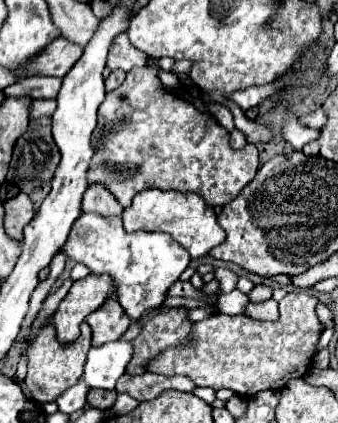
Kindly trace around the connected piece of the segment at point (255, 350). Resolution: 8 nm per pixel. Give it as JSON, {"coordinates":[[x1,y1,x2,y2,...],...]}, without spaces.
{"coordinates":[[288,293,280,303,280,319,278,321,256,321,246,319,244,315,224,315,212,313,208,319,196,321,188,339,178,347,168,347,150,363,146,363,146,371,158,375,186,375,198,387,212,387,212,389,230,389,236,395,254,395,258,391,274,389,280,391,290,379,304,377,310,371,312,357,316,353,316,345,320,339,320,321,316,317,316,303,318,299,306,293]]}

